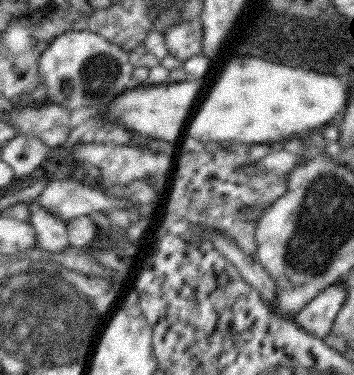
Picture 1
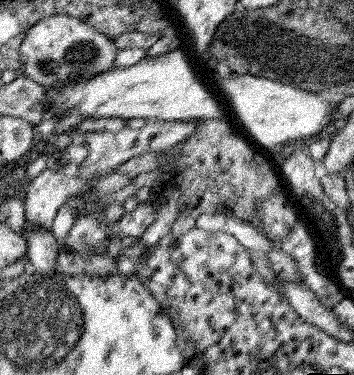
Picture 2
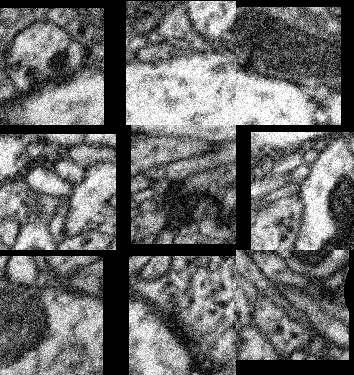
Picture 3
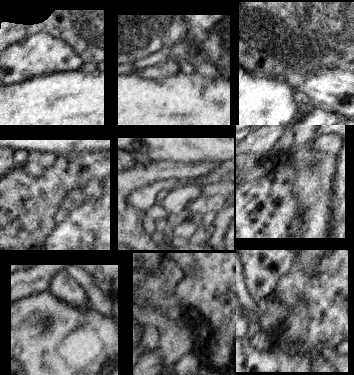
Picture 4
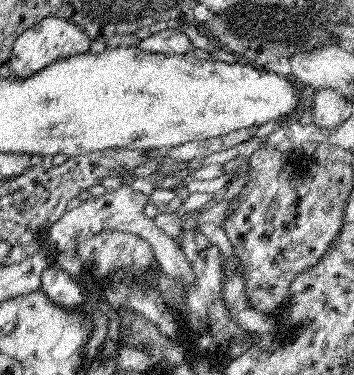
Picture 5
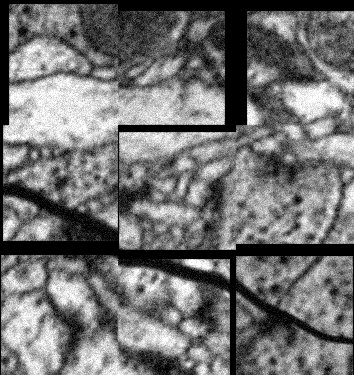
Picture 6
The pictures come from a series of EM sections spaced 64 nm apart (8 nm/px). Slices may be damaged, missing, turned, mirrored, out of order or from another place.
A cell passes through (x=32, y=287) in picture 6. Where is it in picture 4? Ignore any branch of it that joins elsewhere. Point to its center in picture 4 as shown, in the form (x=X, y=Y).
(x=24, y=283)

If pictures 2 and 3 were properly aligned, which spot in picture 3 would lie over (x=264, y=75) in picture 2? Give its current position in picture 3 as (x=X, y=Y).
(x=269, y=72)

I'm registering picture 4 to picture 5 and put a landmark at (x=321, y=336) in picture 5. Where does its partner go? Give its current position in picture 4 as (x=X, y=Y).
(x=301, y=340)

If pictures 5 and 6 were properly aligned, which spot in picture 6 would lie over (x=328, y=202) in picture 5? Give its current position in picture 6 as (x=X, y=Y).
(x=317, y=207)

